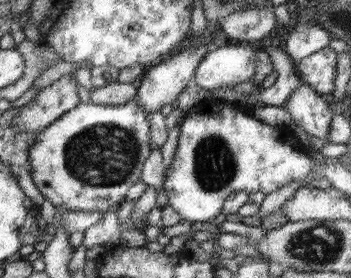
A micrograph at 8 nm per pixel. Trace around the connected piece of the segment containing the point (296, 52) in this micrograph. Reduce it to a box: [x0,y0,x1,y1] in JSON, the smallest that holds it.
[285,22,332,63]

